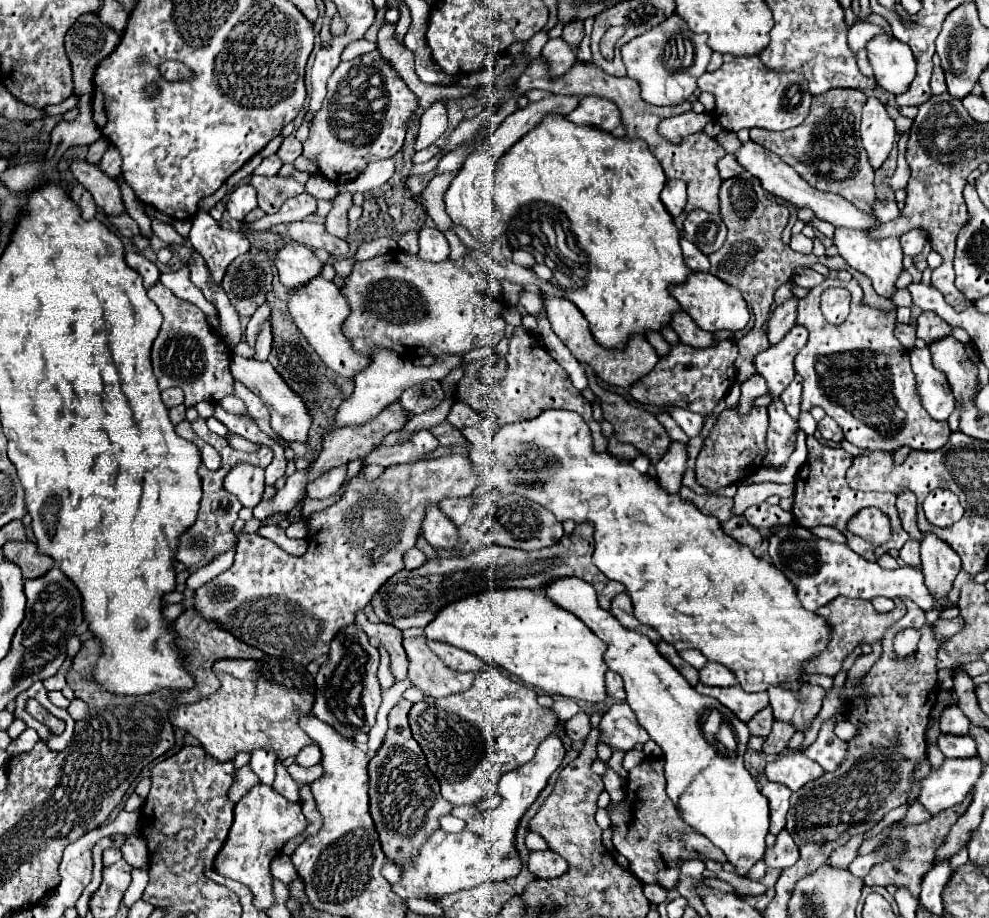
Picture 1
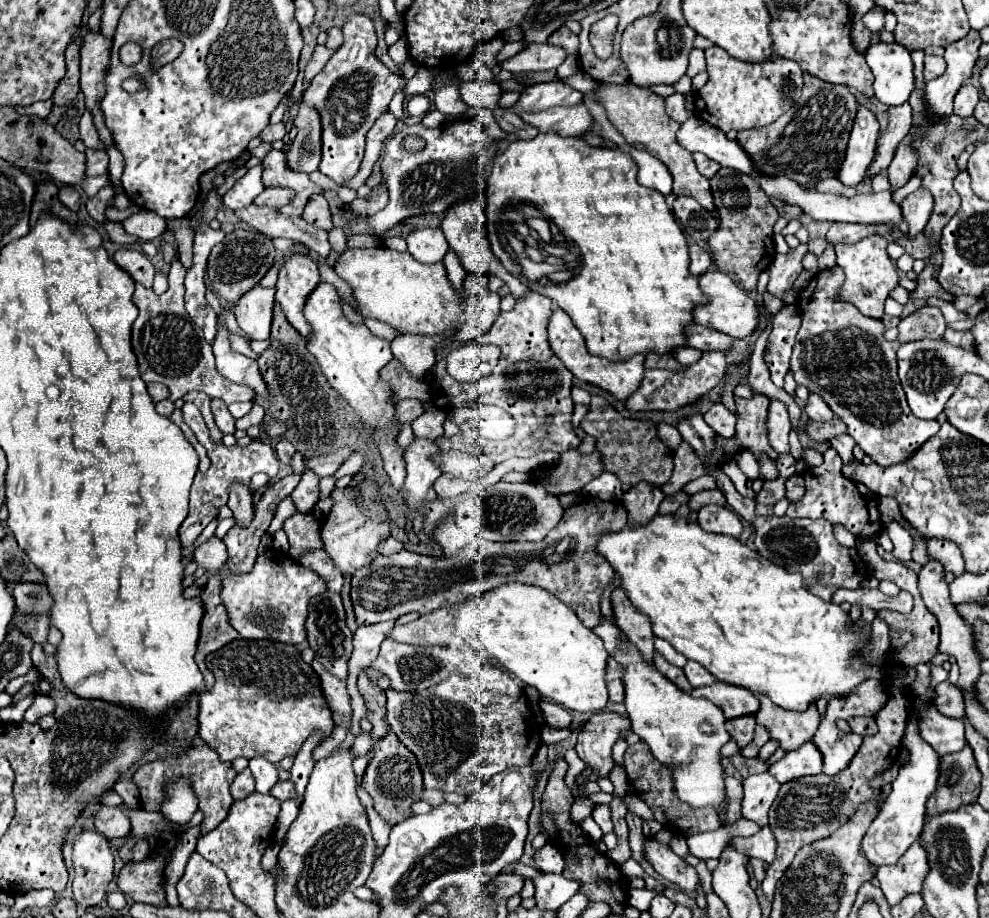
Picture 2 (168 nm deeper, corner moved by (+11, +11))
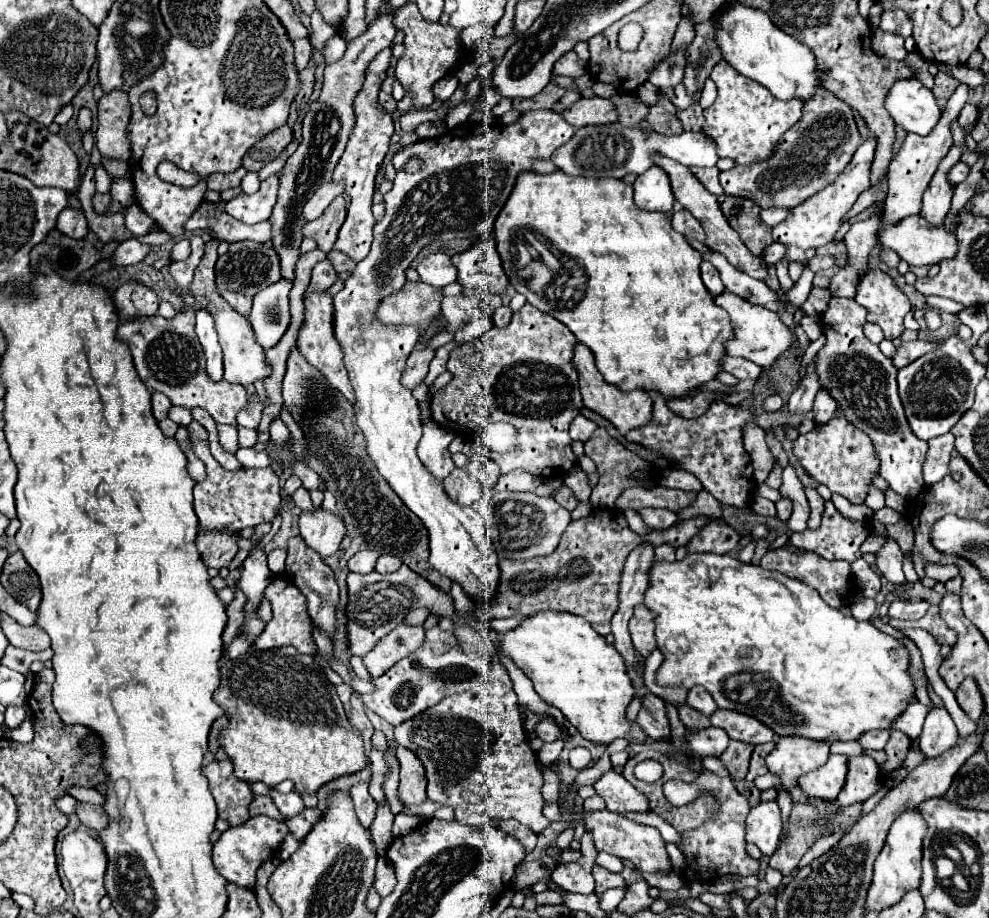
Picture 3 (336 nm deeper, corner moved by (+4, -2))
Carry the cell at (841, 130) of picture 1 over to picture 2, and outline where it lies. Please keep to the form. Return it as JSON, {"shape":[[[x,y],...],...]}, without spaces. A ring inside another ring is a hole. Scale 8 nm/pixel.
{"shape":[[[804,74],[802,98],[792,110],[764,128],[738,132],[736,140],[752,160],[758,174],[774,176],[776,172],[798,182],[800,186],[812,186],[816,180],[824,180],[836,174],[836,166],[840,166],[840,160],[844,160],[844,150],[856,112],[856,98],[846,86],[828,84],[812,74]]]}

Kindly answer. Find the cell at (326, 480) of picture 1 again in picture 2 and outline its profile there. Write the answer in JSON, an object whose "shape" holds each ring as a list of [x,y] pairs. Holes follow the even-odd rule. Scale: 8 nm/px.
{"shape":[[[304,472],[298,486],[290,494],[290,498],[292,498],[292,502],[294,502],[294,506],[300,514],[312,514],[314,508],[316,508],[316,502],[320,500],[318,476]]]}

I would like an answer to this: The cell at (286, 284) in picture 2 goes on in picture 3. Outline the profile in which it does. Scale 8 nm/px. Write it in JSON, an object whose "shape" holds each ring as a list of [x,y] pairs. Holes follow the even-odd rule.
{"shape":[[[313,291],[307,293],[303,297],[303,305],[305,305],[305,315],[303,315],[303,323],[299,327],[297,333],[297,347],[303,353],[303,357],[317,369],[323,373],[323,377],[331,383],[331,387],[335,387],[337,391],[341,391],[349,401],[353,399],[353,389],[349,385],[347,379],[347,369],[343,365],[343,353],[339,349],[339,343],[333,335],[333,297],[327,291]]]}

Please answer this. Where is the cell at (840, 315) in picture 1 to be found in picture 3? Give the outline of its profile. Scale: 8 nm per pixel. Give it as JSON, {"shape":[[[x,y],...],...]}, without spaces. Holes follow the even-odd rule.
{"shape":[[[869,269],[865,275],[861,275],[855,301],[867,307],[867,319],[883,329],[885,339],[897,339],[903,333],[903,317],[911,311],[911,303],[889,273]]]}

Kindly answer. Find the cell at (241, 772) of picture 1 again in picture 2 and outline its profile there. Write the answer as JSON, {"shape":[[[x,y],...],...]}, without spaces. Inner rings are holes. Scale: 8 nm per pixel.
{"shape":[[[246,768],[244,772],[240,772],[232,784],[232,798],[234,800],[244,800],[246,796],[250,796],[254,792],[254,778],[252,772]]]}

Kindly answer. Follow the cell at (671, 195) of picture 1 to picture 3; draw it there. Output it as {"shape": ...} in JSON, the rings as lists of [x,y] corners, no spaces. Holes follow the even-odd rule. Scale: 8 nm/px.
{"shape":[[[655,165],[637,177],[633,189],[635,189],[635,205],[641,209],[671,211],[675,203],[667,173]]]}

